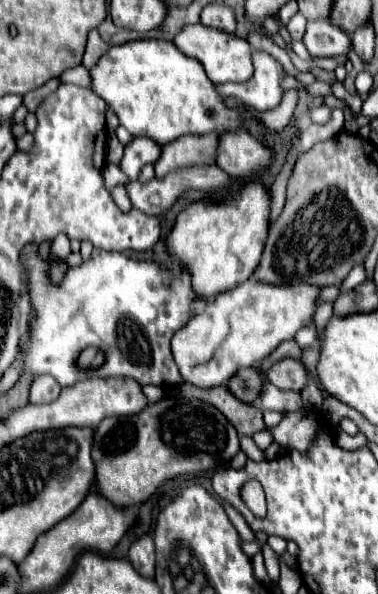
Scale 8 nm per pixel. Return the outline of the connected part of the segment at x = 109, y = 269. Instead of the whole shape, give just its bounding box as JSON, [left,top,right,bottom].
[22,247,198,387]

